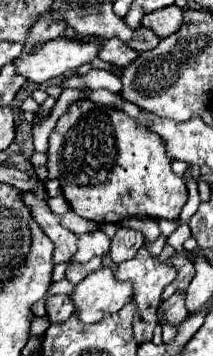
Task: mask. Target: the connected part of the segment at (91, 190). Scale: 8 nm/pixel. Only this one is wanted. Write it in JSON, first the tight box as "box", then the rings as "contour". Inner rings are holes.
{"box":[49,100,187,222],"contour":[[[91,100],[71,102],[69,110],[59,118],[55,130],[49,136],[49,178],[59,178],[63,186],[63,196],[71,208],[93,222],[121,222],[131,216],[149,218],[177,218],[187,202],[187,188],[179,174],[171,170],[171,158],[165,152],[161,136],[139,126],[121,108],[101,106]]]}

